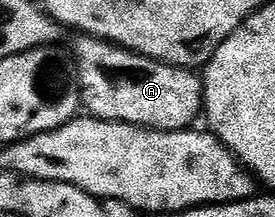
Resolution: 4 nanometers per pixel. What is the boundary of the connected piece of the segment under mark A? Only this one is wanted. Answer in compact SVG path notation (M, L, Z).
M83 34L70 48L76 79L80 81L80 102L89 117L153 128L155 132L182 132L193 127L204 111L204 82L191 68L179 68L139 56L119 44Z

